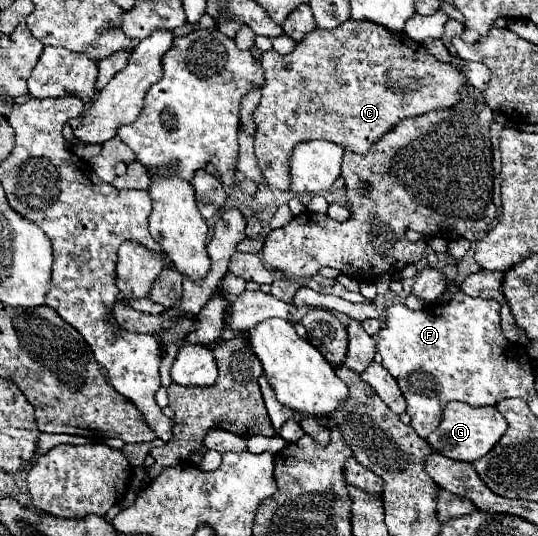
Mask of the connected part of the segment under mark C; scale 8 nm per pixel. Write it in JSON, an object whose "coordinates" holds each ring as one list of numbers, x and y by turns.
{"coordinates":[[353,18,333,30,317,28,309,32,291,54,283,56,275,50,263,52,261,64,267,82,261,88,261,102,253,112,257,124,255,156,267,184,283,192,289,190,289,156,293,146,311,140,331,140,357,154,365,154,377,140,393,130,397,122,431,110,453,108,461,100,461,88,467,86,467,78,461,72,433,58,423,44,411,40,407,34,393,34,379,24]]}

